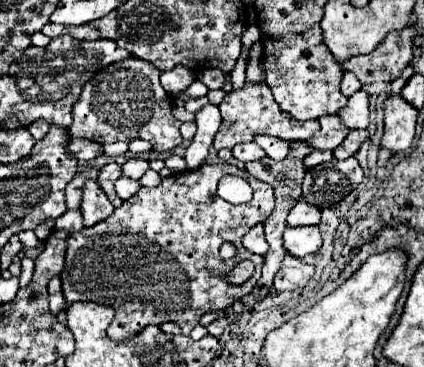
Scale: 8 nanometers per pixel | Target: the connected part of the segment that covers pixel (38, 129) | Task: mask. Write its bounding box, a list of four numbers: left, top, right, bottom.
[29,119,49,139]

